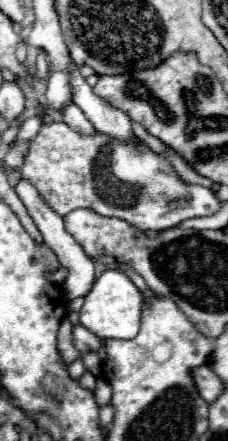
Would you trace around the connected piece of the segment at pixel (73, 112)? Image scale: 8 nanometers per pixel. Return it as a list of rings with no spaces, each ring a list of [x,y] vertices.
[[[68,105],[64,111],[64,123],[68,123],[74,131],[80,131],[80,135],[96,135],[96,129],[92,127],[92,123],[88,123],[86,115],[76,107],[76,105]]]

